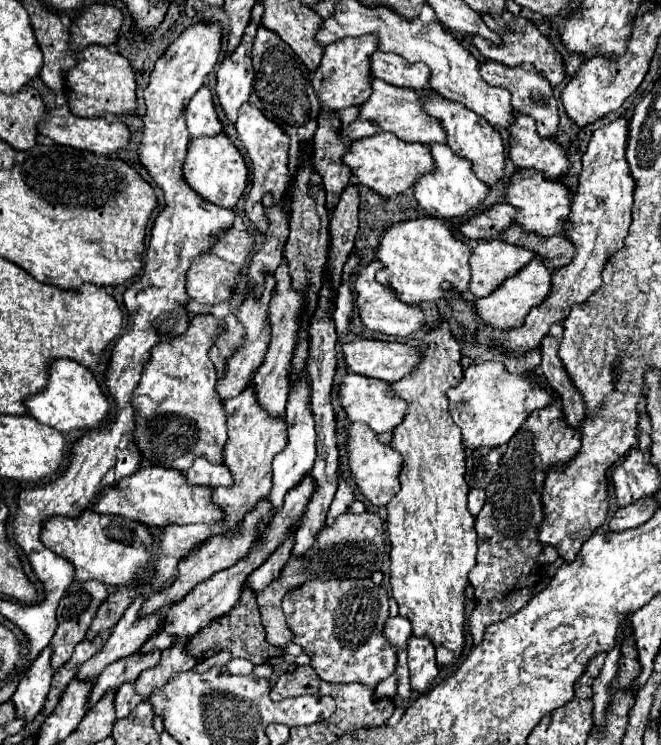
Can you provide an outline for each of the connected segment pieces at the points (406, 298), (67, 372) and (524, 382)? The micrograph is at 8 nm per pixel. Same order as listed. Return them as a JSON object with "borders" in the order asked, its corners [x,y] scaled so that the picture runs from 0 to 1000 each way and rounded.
{"borders":[[[[628,293],[628,295],[613,295],[613,298],[601,298],[595,303],[589,303],[576,319],[573,319],[573,330],[567,338],[567,346],[579,354],[570,376],[576,381],[582,381],[585,387],[592,387],[601,400],[613,408],[634,408],[634,405],[655,405],[670,400],[667,392],[667,379],[682,379],[688,389],[694,389],[697,395],[707,392],[710,387],[710,357],[707,349],[713,344],[713,336],[703,325],[697,325],[685,309],[679,306],[679,298],[667,295],[667,293]]],[[[89,481],[74,489],[68,521],[62,526],[44,532],[38,537],[38,548],[44,550],[44,558],[50,558],[62,569],[77,572],[86,580],[147,574],[162,564],[162,556],[165,556],[162,532],[153,526],[150,515],[141,507],[141,502],[135,499],[135,494],[123,491],[120,486],[101,483],[101,481]]],[[[731,486],[707,494],[691,521],[676,523],[679,556],[697,574],[703,604],[749,601],[767,596],[806,550],[825,548],[840,537],[837,529],[815,521],[800,505],[770,502],[755,486]]]]}

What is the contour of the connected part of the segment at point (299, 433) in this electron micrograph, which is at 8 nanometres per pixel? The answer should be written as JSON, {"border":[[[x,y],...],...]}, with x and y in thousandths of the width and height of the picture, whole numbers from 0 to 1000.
{"border":[[[461,502],[455,505],[455,510],[446,515],[446,521],[437,529],[437,542],[434,542],[434,553],[431,553],[431,566],[434,566],[434,599],[428,607],[422,607],[413,615],[413,655],[404,663],[404,674],[410,674],[410,685],[425,682],[431,663],[446,655],[458,639],[467,636],[467,631],[474,628],[477,620],[477,564],[474,564],[474,553],[467,553],[467,537],[470,537],[470,521],[464,515]]]}

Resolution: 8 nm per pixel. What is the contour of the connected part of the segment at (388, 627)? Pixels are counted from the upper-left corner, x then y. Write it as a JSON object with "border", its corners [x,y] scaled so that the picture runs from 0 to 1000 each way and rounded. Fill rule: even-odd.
{"border":[[[610,827],[585,830],[579,848],[582,848],[582,854],[589,856],[589,862],[592,862],[598,870],[613,870],[616,856],[622,854],[622,838],[619,838],[619,832],[610,830]]]}

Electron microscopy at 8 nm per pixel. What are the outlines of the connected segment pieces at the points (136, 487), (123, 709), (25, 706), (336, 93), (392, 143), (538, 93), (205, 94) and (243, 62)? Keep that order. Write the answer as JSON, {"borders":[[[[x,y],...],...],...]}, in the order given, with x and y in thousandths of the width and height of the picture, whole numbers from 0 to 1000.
{"borders":[[[[222,626],[222,628],[210,628],[210,634],[204,634],[201,639],[192,639],[189,644],[183,644],[177,652],[159,655],[144,674],[138,677],[138,682],[144,687],[153,690],[180,690],[186,695],[213,701],[219,706],[234,706],[234,709],[250,709],[253,703],[301,703],[301,701],[331,701],[334,693],[340,693],[334,687],[334,682],[328,682],[319,674],[319,655],[304,655],[304,652],[292,652],[280,644],[277,634],[271,631],[256,631],[256,628],[241,628],[241,626]]],[[[195,915],[195,918],[186,918],[186,923],[177,926],[177,937],[174,937],[174,953],[177,953],[177,966],[195,961],[195,956],[207,948],[207,942],[216,940],[207,929],[204,929],[204,921]]],[[[71,867],[56,886],[44,894],[41,905],[32,910],[23,932],[17,934],[26,961],[35,966],[50,966],[50,961],[56,961],[56,956],[62,953],[71,932],[74,932],[74,921],[80,909],[77,899],[77,867]]],[[[540,48],[540,51],[516,51],[489,67],[489,81],[480,94],[467,99],[467,107],[477,118],[477,126],[486,137],[486,148],[510,150],[528,142],[543,142],[558,132],[558,72],[570,67],[567,48]]],[[[570,177],[558,185],[531,191],[528,204],[516,215],[522,223],[528,223],[531,234],[543,242],[543,247],[561,252],[576,263],[607,260],[625,252],[631,236],[655,228],[655,212],[649,209],[649,199],[643,193],[610,191],[598,185],[592,177]]],[[[737,81],[737,83],[728,86],[728,102],[731,102],[731,107],[737,113],[758,115],[758,118],[764,118],[764,121],[773,123],[773,142],[776,142],[776,148],[809,158],[809,164],[812,164],[812,180],[815,183],[831,183],[831,185],[840,183],[840,177],[846,172],[843,134],[837,132],[834,113],[821,102],[812,102],[812,94],[803,86],[767,89],[767,86],[758,86],[758,83]]],[[[304,115],[301,123],[289,132],[280,148],[280,164],[286,174],[286,185],[301,183],[325,183],[334,177],[334,164],[328,161],[328,150],[322,142],[322,123],[313,115]]],[[[395,3],[380,16],[380,30],[371,38],[371,46],[365,51],[365,59],[359,67],[343,75],[328,97],[328,115],[325,126],[331,134],[331,142],[337,145],[343,161],[349,166],[359,164],[359,148],[377,134],[380,115],[383,115],[383,86],[380,86],[380,62],[383,48],[395,32],[398,11]]]]}

